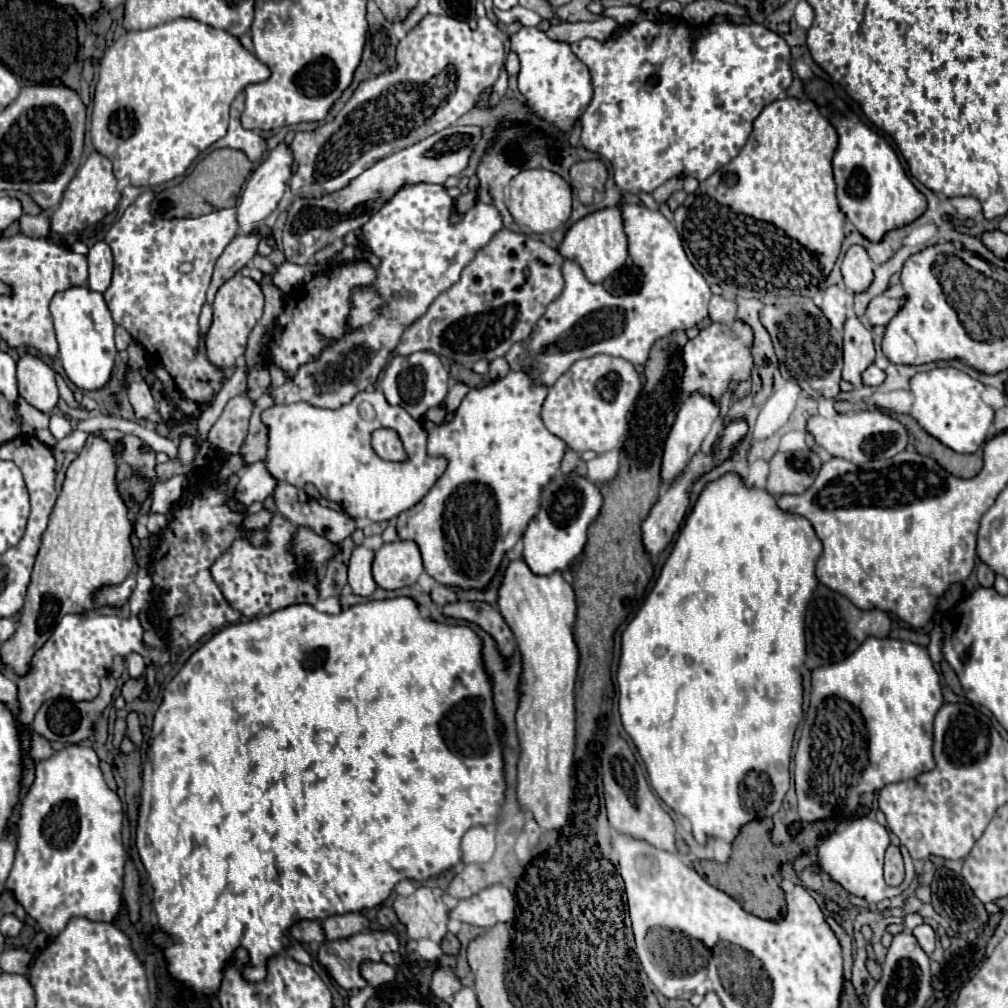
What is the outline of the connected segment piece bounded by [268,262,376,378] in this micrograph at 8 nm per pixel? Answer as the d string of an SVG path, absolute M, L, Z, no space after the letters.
M366 262L340 264L336 268L322 272L320 276L316 274L298 292L288 294L288 300L284 300L284 312L276 320L274 328L270 330L270 342L268 342L270 358L280 368L284 368L288 378L296 374L298 366L306 364L312 358L318 358L324 344L346 334L350 296L356 288L370 284L374 276L376 276L374 268Z

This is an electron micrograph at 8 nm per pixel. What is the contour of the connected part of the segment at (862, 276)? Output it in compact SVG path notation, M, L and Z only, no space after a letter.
M850 246L842 262L842 276L854 294L868 290L874 280L874 264L862 246Z

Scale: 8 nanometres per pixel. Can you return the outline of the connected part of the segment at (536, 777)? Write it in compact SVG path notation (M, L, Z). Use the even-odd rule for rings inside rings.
M522 558L512 560L504 570L502 584L498 588L498 608L502 618L514 632L518 650L522 654L522 674L520 674L520 700L516 710L516 730L520 738L520 760L518 760L518 800L524 810L530 810L536 822L544 830L560 830L568 822L570 814L570 768L574 752L574 684L578 668L578 648L574 644L572 624L576 618L574 590L564 580L562 572L556 570L550 576L532 574Z

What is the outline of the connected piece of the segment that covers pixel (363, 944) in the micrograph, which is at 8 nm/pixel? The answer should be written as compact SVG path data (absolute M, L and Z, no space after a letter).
M364 930L364 932L358 932L350 938L324 942L318 950L318 960L344 990L360 990L366 986L366 980L360 976L360 962L366 958L380 962L384 952L396 952L396 950L398 950L398 940L392 932L388 932L388 930Z

